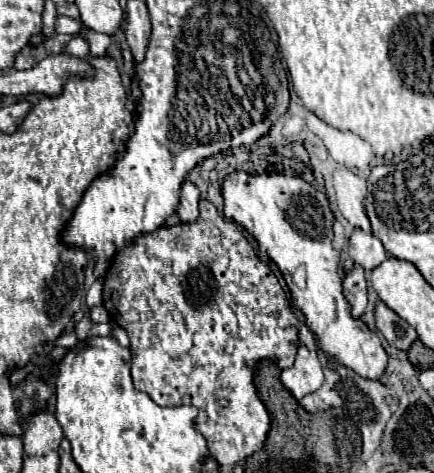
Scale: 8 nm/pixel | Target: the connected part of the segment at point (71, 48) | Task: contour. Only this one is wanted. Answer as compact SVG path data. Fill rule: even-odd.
M77 35L71 41L67 41L67 45L65 45L65 49L61 53L63 55L71 55L71 57L79 57L79 59L85 59L85 57L89 57L89 45L87 45L87 41L83 37Z

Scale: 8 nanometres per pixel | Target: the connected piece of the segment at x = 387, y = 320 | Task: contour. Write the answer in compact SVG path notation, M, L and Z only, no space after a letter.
M377 301L375 307L375 323L391 347L407 351L411 343L417 339L417 331L409 323L405 323L395 311L385 307L385 303L381 301Z

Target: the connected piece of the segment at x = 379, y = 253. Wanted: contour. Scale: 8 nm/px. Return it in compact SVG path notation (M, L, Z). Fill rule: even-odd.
M355 229L353 235L351 235L349 255L367 273L373 271L375 267L379 267L389 257L385 247L383 247L383 243L377 237L373 237L371 233L365 233L361 229Z

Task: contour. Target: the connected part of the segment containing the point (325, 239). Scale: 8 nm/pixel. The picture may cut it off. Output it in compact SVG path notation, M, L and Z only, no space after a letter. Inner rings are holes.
M275 169L255 175L245 171L233 171L225 177L221 193L225 199L225 217L245 227L259 243L259 249L265 251L271 257L271 261L275 261L291 291L293 305L299 307L307 317L307 325L317 335L319 347L333 361L345 365L347 369L353 369L357 375L367 379L379 379L387 367L387 353L377 333L373 333L361 319L351 317L351 307L343 297L343 277L339 275L339 251L333 247L335 215L329 209L325 193L307 183L297 173L281 173Z

